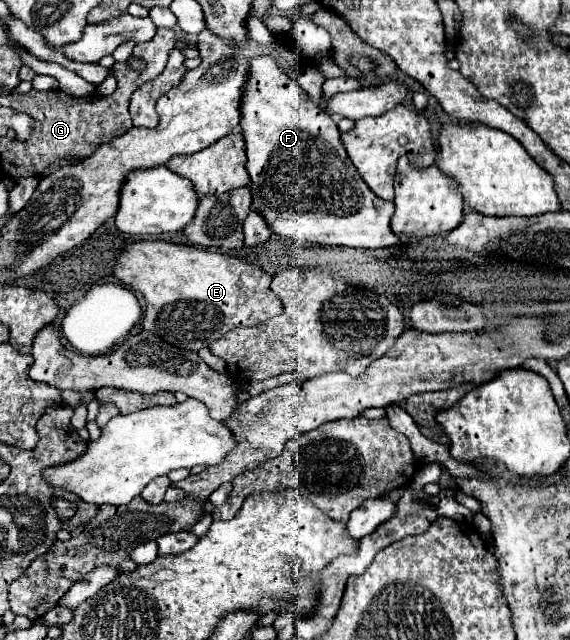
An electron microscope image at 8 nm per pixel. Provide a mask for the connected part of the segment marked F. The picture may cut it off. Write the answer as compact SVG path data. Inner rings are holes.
M272 57L252 59L250 81L240 109L254 209L264 215L274 233L304 244L362 249L412 241L390 229L394 203L380 199L364 183L340 141L340 131L332 117L310 101L302 87L282 73Z

